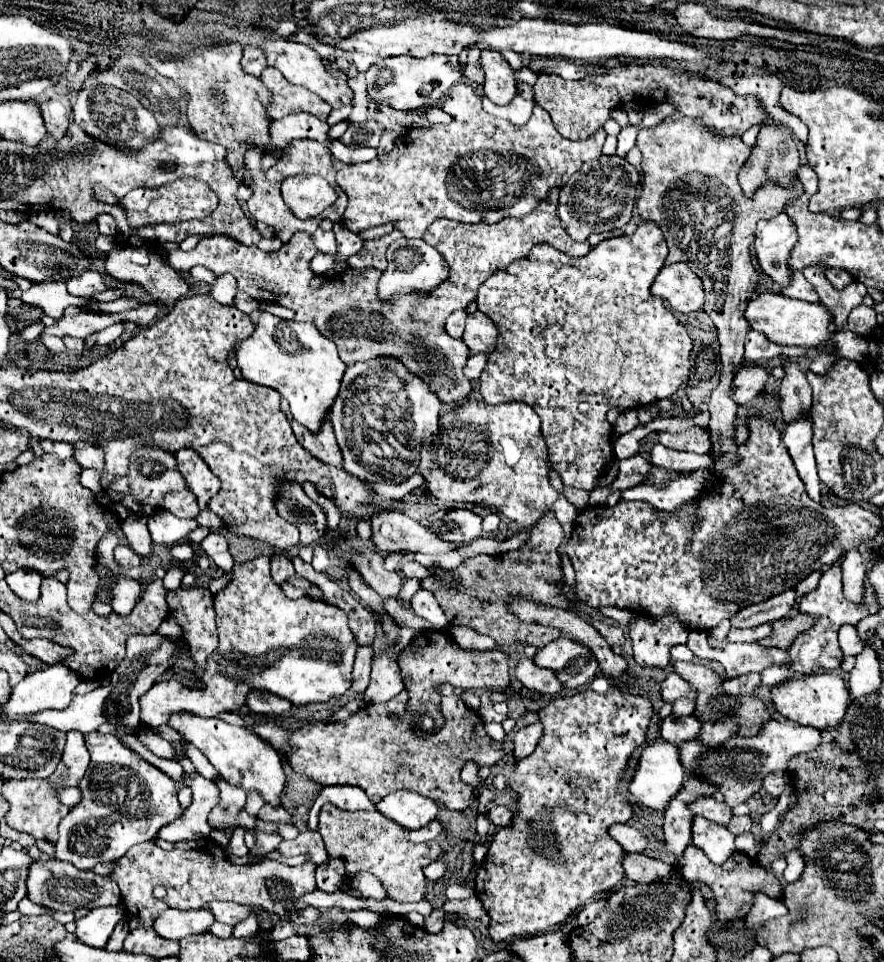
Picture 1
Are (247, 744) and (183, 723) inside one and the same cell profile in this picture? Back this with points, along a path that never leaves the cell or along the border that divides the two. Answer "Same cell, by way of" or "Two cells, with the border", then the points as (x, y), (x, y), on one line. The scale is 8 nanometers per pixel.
Same cell, by way of (215, 733)

